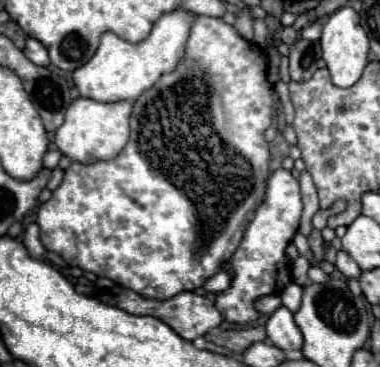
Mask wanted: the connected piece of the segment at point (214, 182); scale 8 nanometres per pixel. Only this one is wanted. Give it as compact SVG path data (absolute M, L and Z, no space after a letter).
M199 16L191 26L187 50L181 64L171 72L157 80L153 88L143 92L133 104L131 116L131 138L127 146L113 158L113 160L97 160L93 164L71 162L71 166L63 172L63 182L53 196L41 204L37 212L37 224L41 228L41 242L47 250L57 252L67 264L77 266L81 270L93 272L97 276L105 276L115 284L135 290L137 294L153 300L167 300L169 296L177 296L187 290L201 288L207 278L217 274L223 264L233 256L237 250L243 232L247 230L253 212L265 198L267 176L269 176L269 144L265 142L265 130L271 126L273 120L273 90L267 84L267 56L261 48L253 46L251 42L243 40L237 30L225 24L221 18Z

